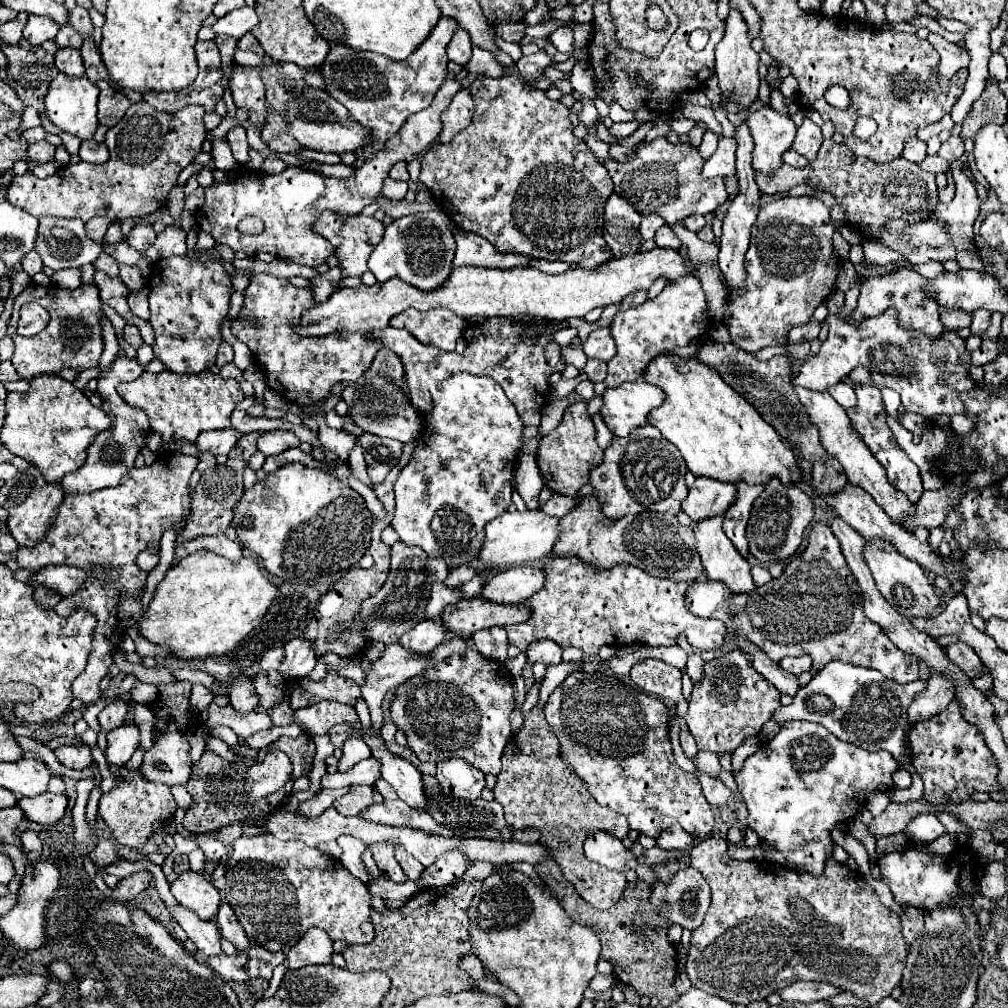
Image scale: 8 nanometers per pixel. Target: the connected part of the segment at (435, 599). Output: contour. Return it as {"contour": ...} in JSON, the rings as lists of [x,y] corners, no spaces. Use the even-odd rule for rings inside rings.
{"contour":[[[443,582],[435,584],[431,590],[431,598],[427,602],[427,612],[423,614],[423,618],[437,618],[445,606],[459,602],[461,592],[457,588],[447,588]]]}

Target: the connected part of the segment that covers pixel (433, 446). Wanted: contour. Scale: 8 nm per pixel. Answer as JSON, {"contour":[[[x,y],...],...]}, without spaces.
{"contour":[[[455,374],[433,386],[431,396],[433,410],[425,416],[425,432],[414,441],[411,460],[395,482],[397,508],[391,526],[409,546],[421,546],[431,558],[441,558],[449,568],[457,568],[477,558],[485,536],[485,524],[503,514],[511,504],[513,470],[521,448],[523,422],[503,388],[489,376]]]}

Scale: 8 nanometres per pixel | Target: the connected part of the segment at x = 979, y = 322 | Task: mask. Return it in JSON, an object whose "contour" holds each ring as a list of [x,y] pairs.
{"contour":[[[975,310],[973,312],[973,322],[971,322],[971,334],[981,336],[989,328],[989,324],[991,324],[989,318],[991,318],[989,310]]]}

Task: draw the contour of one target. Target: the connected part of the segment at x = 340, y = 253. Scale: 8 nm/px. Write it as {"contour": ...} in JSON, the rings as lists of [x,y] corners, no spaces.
{"contour":[[[323,212],[315,224],[313,230],[317,234],[321,234],[323,238],[327,238],[333,246],[335,246],[335,256],[339,258],[339,266],[341,266],[341,274],[343,278],[347,276],[361,276],[365,274],[367,268],[367,260],[371,250],[381,242],[383,238],[383,224],[379,220],[375,220],[373,216],[363,216],[363,214],[355,214],[351,218],[339,218],[339,214],[335,212]]]}

